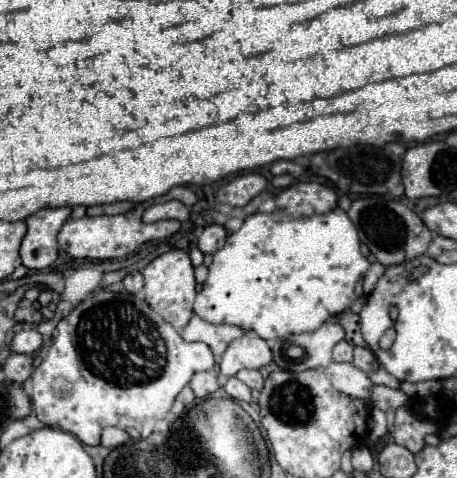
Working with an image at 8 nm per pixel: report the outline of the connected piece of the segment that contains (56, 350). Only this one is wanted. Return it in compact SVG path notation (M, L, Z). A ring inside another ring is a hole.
M97 291L85 297L73 311L59 321L53 345L35 365L31 375L31 401L37 419L43 425L69 431L85 445L97 445L103 427L143 429L145 421L161 421L169 413L177 393L197 371L213 369L215 359L205 343L187 343L181 333L155 313L141 297L127 291Z

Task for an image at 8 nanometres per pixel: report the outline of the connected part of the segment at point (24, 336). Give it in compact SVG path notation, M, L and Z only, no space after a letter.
M23 329L15 333L11 341L11 351L15 353L35 353L41 349L41 333L37 329Z

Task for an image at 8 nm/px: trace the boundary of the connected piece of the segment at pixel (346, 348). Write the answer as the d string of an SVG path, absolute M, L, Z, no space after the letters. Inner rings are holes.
M341 341L333 349L333 361L353 361L353 347L347 341Z

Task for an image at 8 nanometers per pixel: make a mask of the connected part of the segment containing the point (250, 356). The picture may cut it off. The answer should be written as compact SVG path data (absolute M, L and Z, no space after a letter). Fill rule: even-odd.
M247 333L241 339L235 339L227 347L219 363L221 377L223 379L233 377L239 369L261 369L261 367L267 367L271 361L273 361L273 355L267 341L255 333Z

